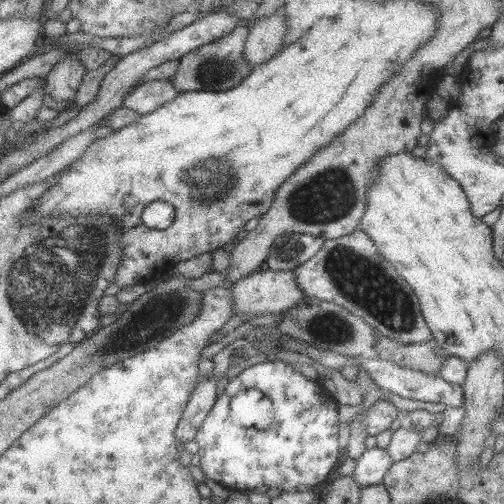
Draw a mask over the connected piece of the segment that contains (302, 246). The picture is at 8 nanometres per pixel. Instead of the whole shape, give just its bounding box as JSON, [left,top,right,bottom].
[266,233,324,270]

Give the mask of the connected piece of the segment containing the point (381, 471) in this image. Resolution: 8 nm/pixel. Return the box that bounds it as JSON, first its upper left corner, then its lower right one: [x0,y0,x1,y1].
[353,448,393,487]

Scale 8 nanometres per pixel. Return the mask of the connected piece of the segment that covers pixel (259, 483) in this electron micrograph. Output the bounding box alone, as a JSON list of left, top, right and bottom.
[195,358,342,492]

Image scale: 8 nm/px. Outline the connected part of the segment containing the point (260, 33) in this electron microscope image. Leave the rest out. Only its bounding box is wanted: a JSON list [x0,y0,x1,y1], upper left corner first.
[244,8,288,69]

